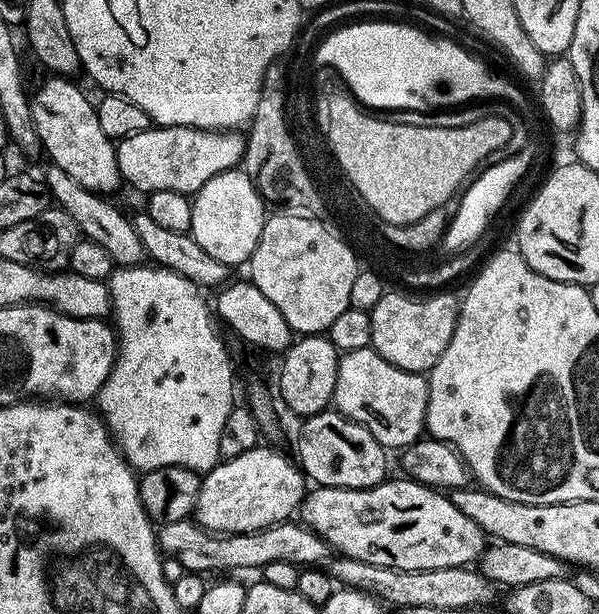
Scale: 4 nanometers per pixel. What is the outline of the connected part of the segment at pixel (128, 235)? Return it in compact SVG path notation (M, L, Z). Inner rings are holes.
M49 164L47 168L48 170L42 173L42 180L48 184L48 192L51 193L53 202L64 209L66 215L70 215L70 219L74 219L74 223L85 238L104 247L107 255L117 266L139 265L145 260L142 241L138 239L138 233L131 220L127 216L124 218L123 213L108 202L111 200L107 196L82 187L78 179L70 179L70 175L62 171L62 167Z

